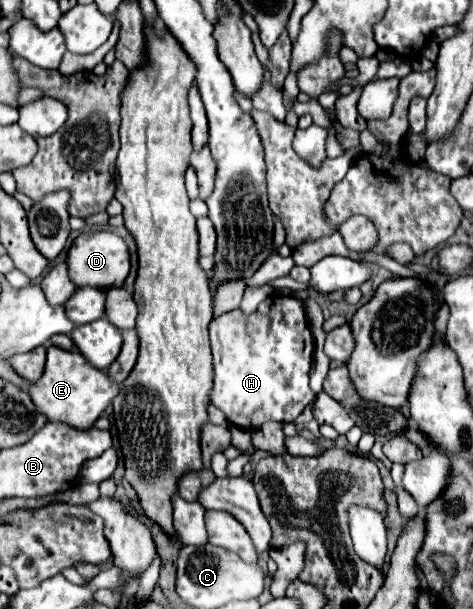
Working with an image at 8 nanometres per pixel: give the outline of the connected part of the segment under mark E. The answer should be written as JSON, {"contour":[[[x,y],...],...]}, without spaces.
{"contour":[[[50,346],[44,374],[30,386],[28,392],[34,400],[34,406],[46,416],[48,422],[70,424],[70,428],[92,428],[100,414],[112,404],[120,392],[120,386],[112,382],[104,370],[98,370],[88,360],[84,360],[80,352],[68,352],[58,346]]]}

